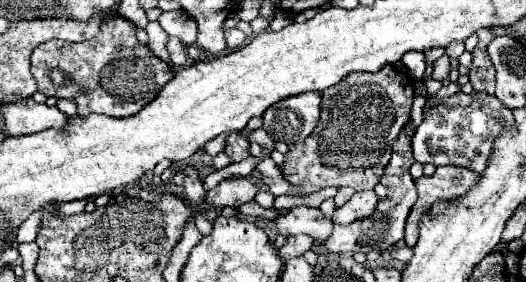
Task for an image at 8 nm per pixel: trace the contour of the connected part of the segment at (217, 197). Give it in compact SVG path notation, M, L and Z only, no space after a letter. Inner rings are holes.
M235 178L235 180L221 180L213 190L205 194L205 204L213 208L225 206L239 206L253 200L259 188L249 178Z

